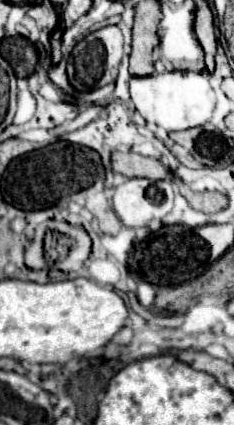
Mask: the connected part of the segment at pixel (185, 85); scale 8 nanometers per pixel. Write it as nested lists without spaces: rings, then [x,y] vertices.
[[[174,70],[174,72],[150,74],[150,76],[132,76],[130,96],[136,110],[148,124],[156,124],[168,132],[188,130],[206,124],[216,104],[216,94],[208,78],[200,72],[188,72],[188,70]]]

